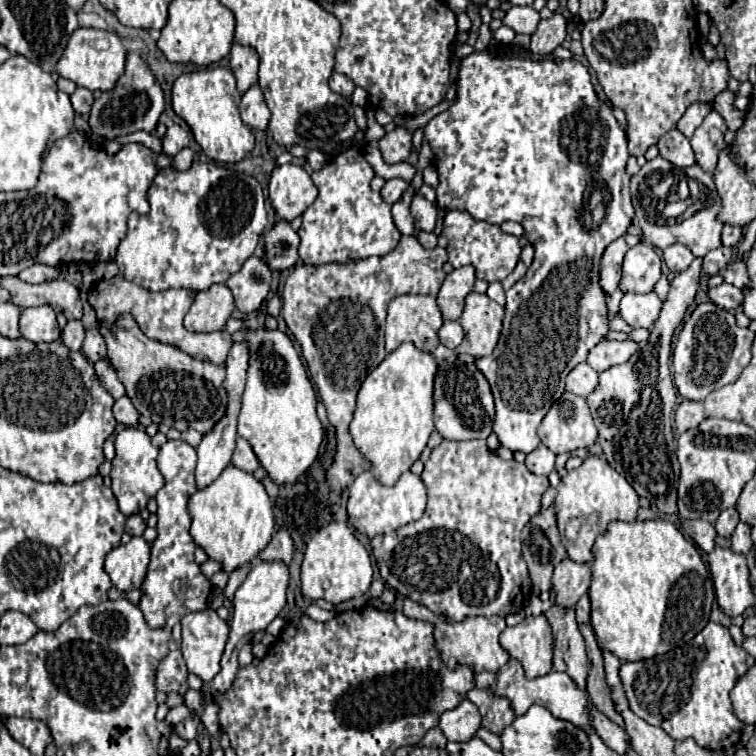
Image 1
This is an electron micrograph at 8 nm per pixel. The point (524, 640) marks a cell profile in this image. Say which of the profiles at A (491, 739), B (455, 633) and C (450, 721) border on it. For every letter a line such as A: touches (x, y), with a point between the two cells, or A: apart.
A: apart
B: touches (502, 646)
C: apart

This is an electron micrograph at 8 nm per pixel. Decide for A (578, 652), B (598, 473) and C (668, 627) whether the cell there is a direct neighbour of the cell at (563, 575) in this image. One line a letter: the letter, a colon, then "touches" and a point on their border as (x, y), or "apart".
A: touches (563, 606)
B: touches (576, 561)
C: touches (590, 577)

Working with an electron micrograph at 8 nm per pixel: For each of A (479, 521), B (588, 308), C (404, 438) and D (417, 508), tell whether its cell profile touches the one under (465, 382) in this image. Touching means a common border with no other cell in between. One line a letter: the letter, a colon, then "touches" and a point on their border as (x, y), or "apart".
A: touches (464, 440)
B: touches (491, 393)
C: touches (433, 396)
D: apart

